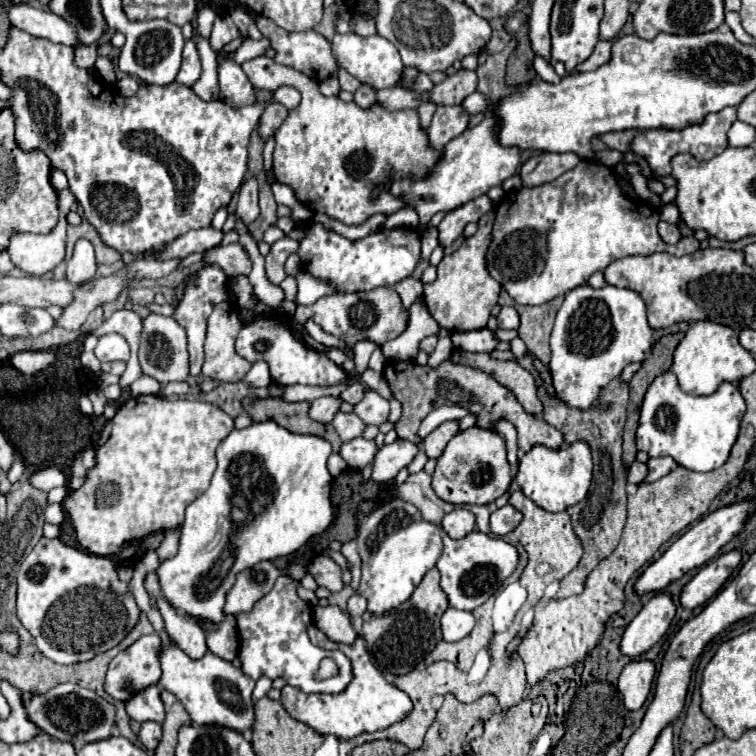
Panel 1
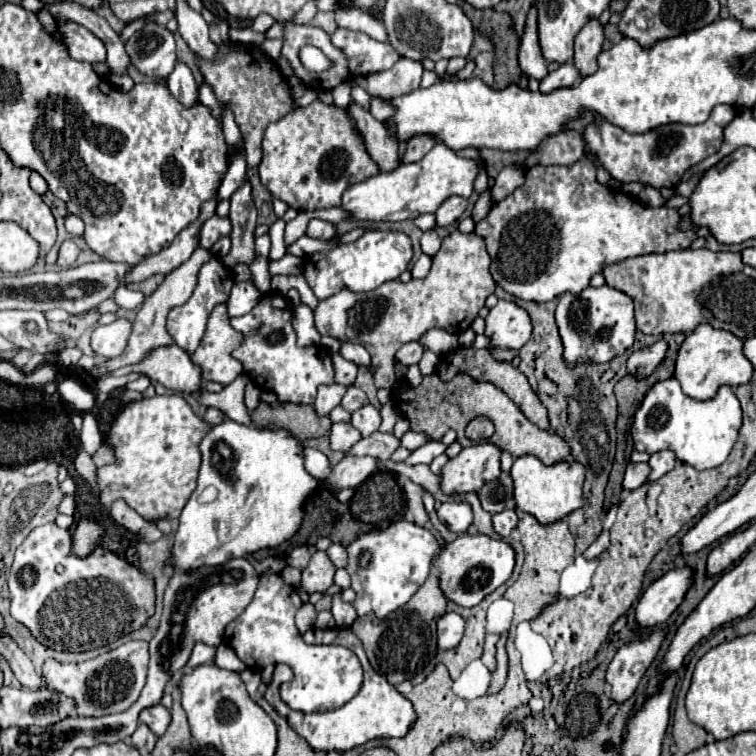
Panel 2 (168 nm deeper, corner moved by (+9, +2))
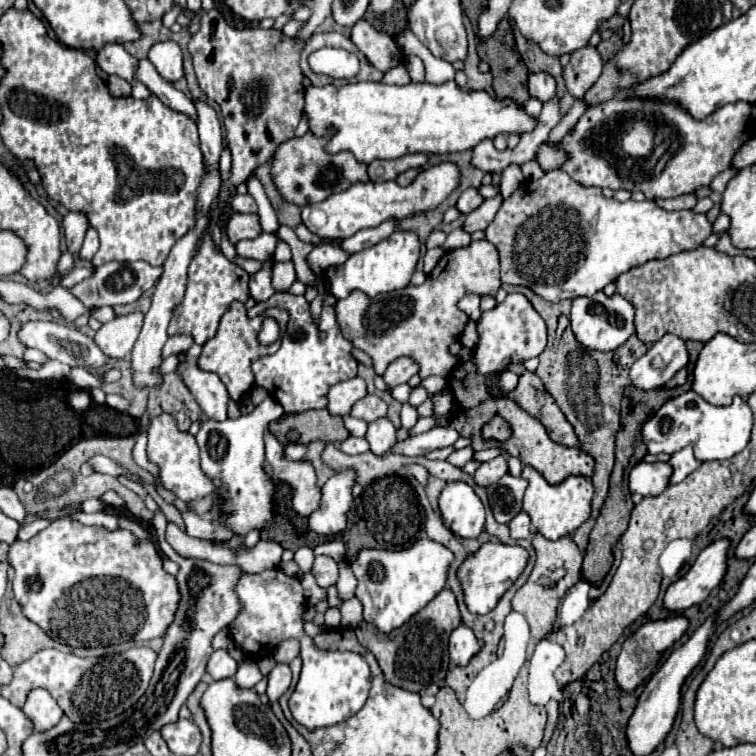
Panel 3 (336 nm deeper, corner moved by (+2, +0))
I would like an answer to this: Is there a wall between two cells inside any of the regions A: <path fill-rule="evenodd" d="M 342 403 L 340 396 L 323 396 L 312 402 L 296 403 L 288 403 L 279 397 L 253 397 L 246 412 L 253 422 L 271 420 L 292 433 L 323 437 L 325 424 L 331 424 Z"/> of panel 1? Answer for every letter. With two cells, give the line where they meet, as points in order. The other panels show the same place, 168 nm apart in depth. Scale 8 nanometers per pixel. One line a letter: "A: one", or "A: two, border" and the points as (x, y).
A: two, border (310, 402), (308, 414), (324, 424)

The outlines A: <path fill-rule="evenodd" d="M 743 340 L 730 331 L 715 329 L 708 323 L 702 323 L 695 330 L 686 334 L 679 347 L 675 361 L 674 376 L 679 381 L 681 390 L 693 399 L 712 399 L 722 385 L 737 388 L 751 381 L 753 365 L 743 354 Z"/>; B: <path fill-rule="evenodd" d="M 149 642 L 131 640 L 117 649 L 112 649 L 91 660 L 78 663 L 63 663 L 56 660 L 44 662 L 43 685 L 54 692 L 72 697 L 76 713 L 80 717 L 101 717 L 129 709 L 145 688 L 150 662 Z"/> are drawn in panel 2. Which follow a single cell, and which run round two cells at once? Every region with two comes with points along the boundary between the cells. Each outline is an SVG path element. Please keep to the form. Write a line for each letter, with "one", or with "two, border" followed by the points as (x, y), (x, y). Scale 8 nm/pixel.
A: one
B: one

